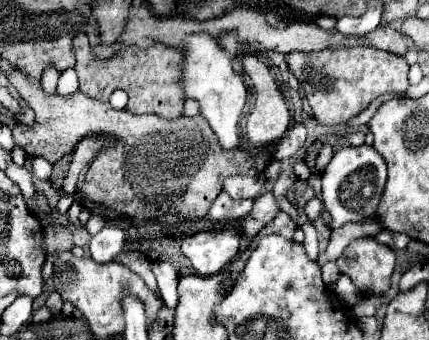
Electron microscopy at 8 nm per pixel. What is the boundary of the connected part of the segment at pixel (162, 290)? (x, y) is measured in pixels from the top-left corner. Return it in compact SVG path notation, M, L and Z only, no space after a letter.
M153 263L153 273L159 285L159 295L163 299L163 303L175 311L177 303L179 303L179 293L177 293L177 269L171 263Z

